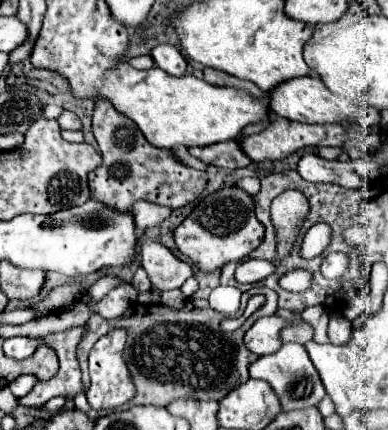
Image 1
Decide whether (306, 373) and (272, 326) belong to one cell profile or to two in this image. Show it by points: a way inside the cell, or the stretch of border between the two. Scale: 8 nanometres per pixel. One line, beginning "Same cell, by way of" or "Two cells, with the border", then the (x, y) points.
Two cells, with the border (259, 357), (268, 354), (274, 354), (274, 352), (277, 352), (283, 346), (283, 343)

